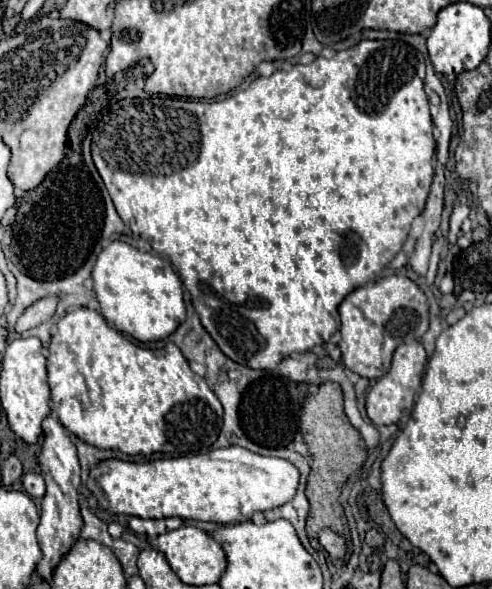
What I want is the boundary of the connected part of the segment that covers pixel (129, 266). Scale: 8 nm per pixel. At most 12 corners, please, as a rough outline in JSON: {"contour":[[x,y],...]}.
{"contour":[[112,241],[92,281],[102,317],[142,343],[186,317],[160,255]]}

